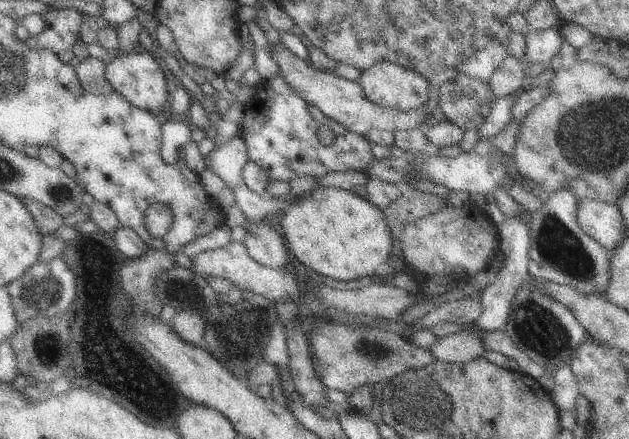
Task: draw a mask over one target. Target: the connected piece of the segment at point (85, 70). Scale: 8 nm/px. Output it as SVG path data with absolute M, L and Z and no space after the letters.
M90 56L81 62L75 63L78 80L80 80L80 84L86 92L106 95L114 91L114 87L106 80L106 67L106 62Z

